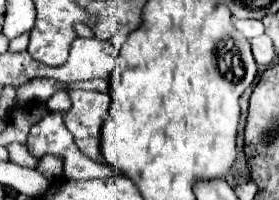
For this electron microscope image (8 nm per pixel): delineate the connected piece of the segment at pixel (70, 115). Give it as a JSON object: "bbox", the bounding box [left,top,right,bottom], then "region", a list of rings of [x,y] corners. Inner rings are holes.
{"bbox":[66,90,110,160],"region":[[[70,90],[72,108],[66,112],[66,128],[72,132],[76,146],[94,160],[104,160],[100,156],[100,124],[110,108],[110,94],[104,92],[86,92],[86,90]]]}

